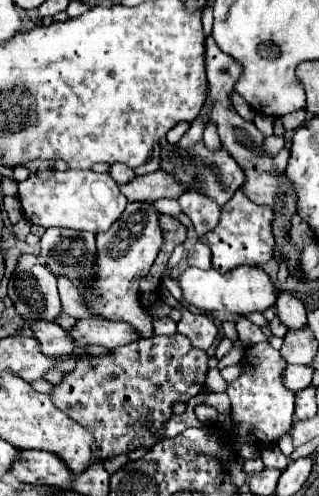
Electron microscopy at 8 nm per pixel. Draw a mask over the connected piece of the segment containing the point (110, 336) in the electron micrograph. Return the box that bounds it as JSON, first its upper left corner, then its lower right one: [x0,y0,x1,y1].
[69,317,141,349]

